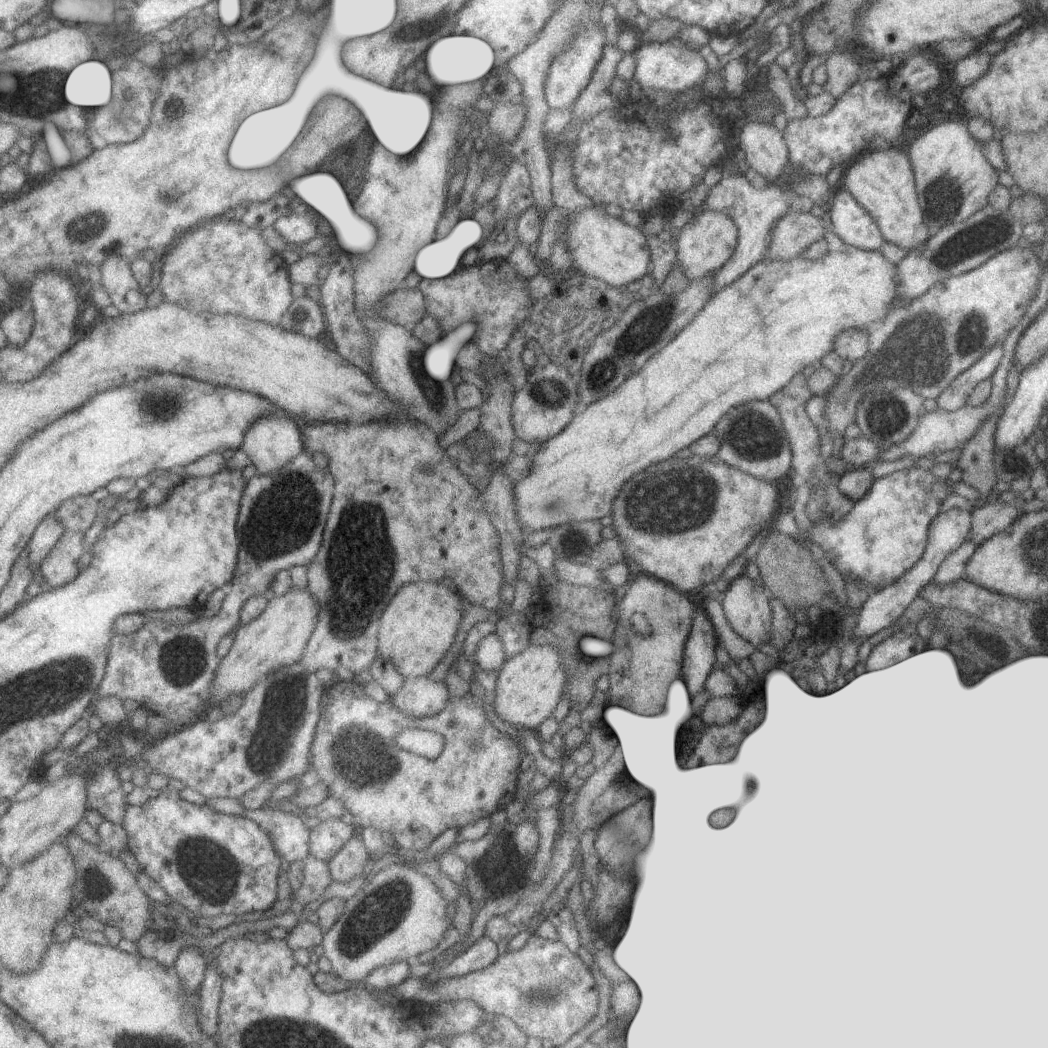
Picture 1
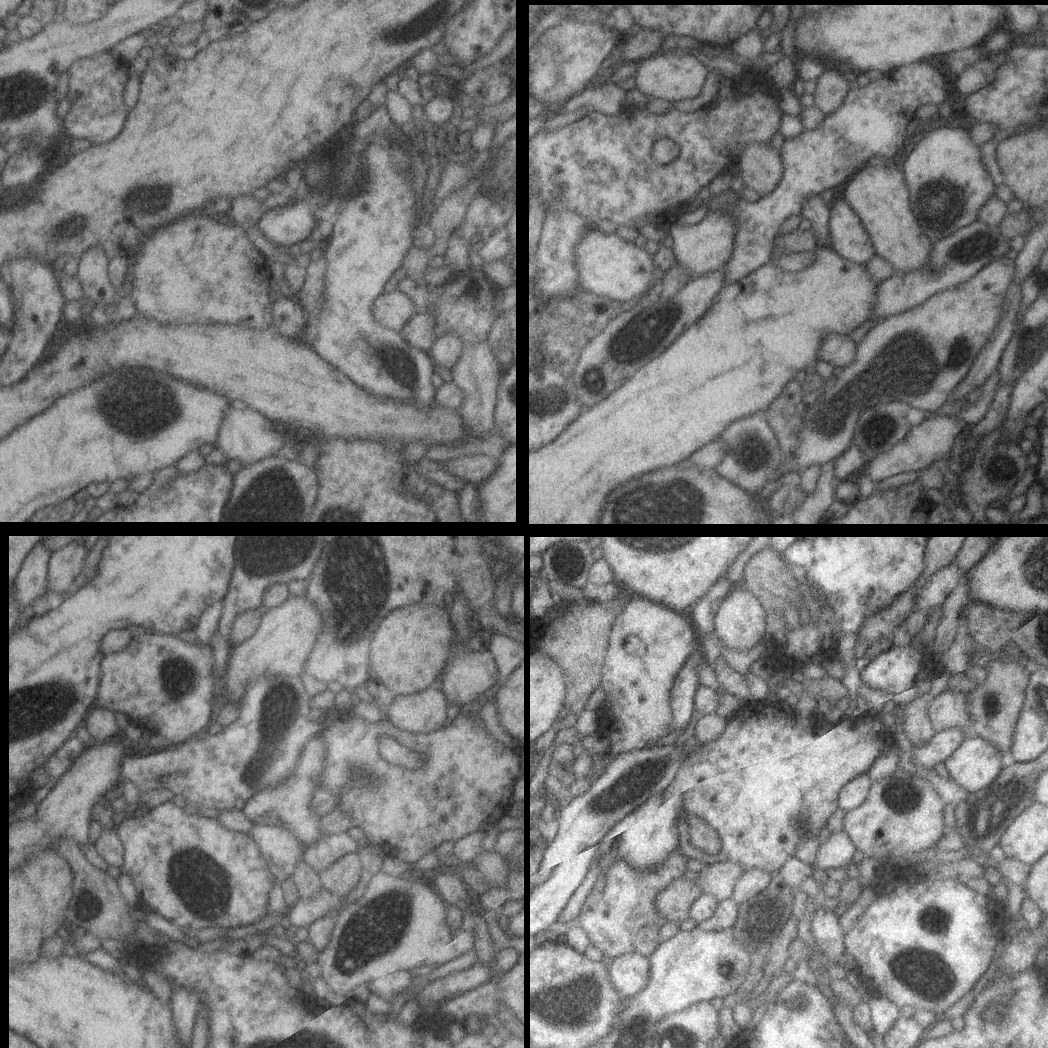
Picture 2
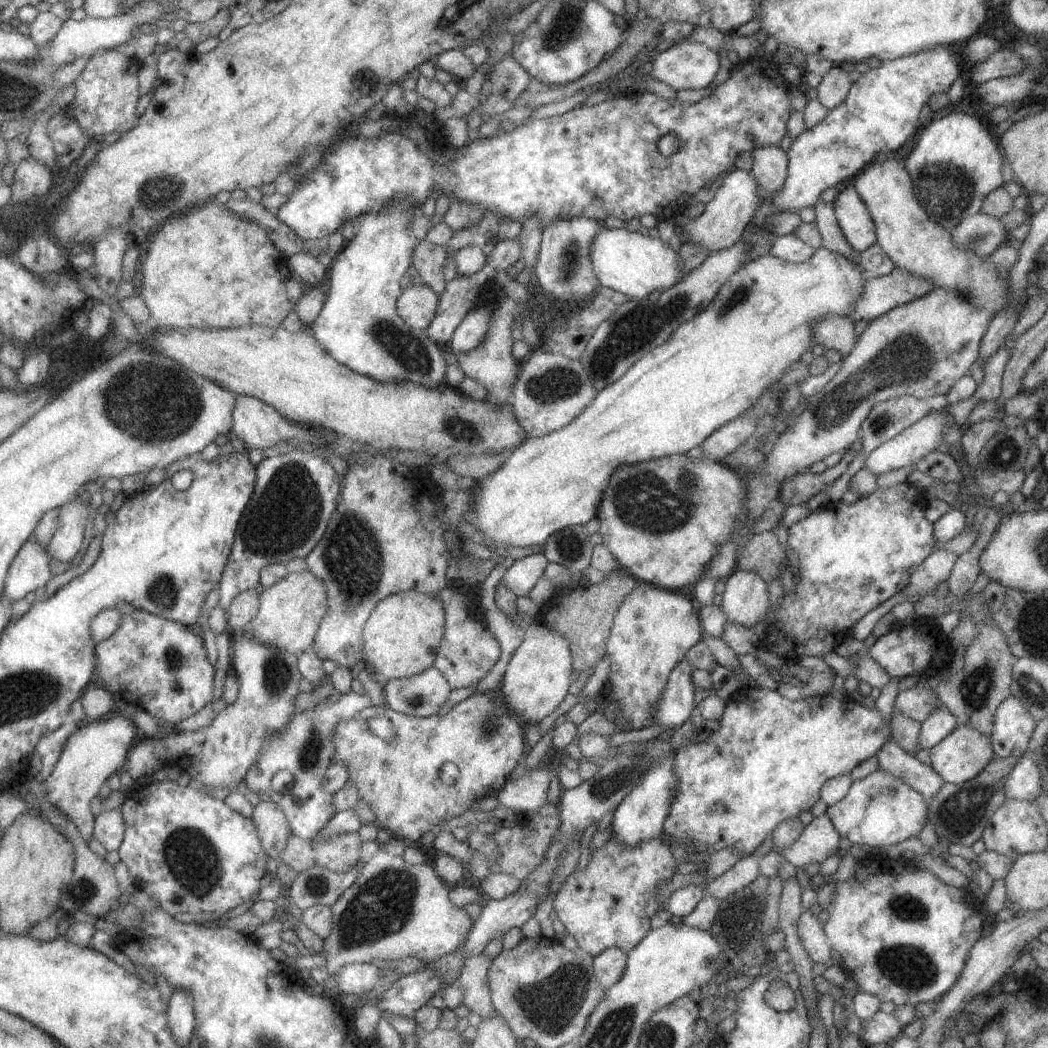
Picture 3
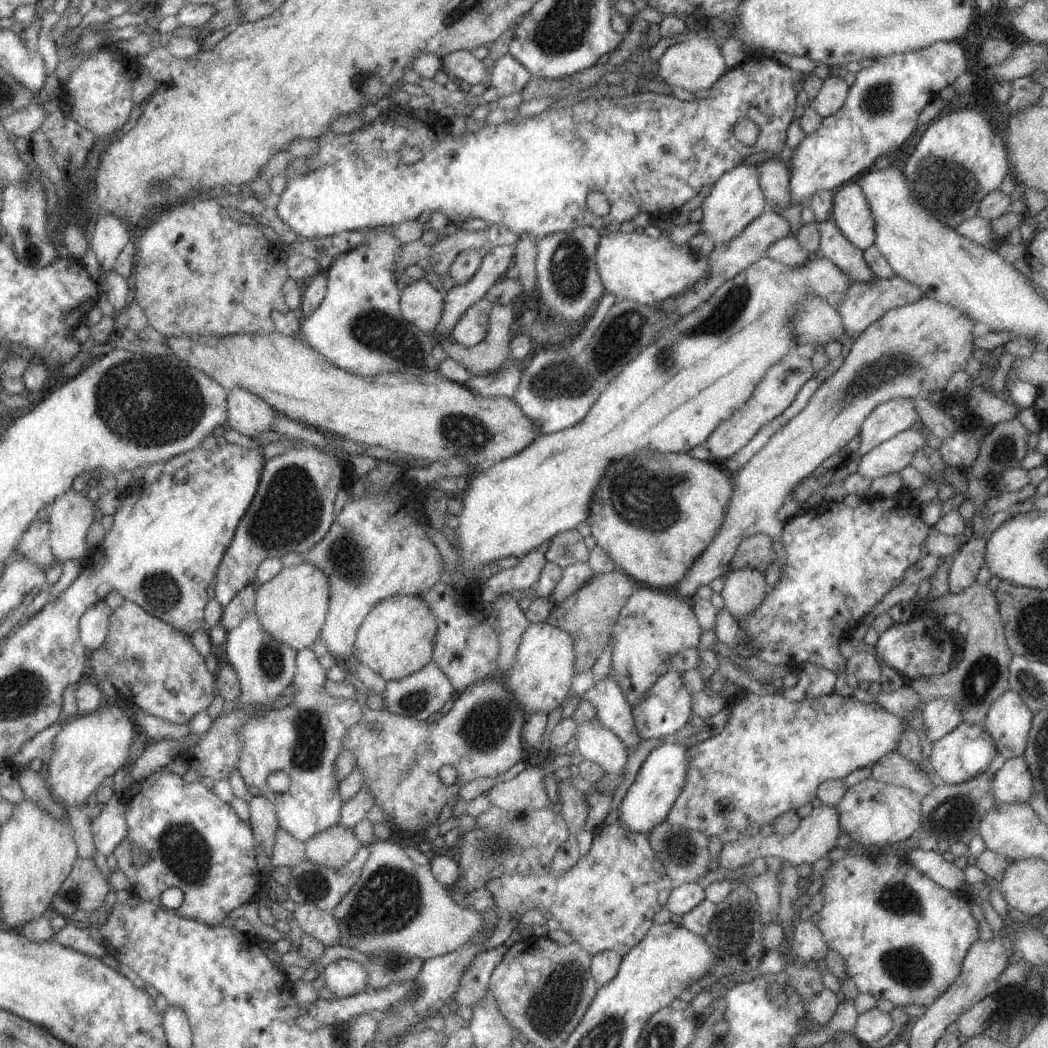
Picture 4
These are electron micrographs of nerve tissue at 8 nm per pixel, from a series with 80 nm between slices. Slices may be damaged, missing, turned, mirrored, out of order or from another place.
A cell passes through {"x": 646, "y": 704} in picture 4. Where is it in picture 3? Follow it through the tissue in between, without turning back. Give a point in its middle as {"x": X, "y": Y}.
{"x": 677, "y": 704}

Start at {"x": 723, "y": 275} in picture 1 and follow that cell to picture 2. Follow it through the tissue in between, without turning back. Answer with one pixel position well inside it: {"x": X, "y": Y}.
{"x": 874, "y": 118}

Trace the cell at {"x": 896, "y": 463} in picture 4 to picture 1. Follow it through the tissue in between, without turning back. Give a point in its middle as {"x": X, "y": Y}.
{"x": 939, "y": 432}

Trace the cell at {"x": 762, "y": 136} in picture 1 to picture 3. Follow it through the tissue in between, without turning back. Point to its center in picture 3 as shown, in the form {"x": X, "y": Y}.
{"x": 770, "y": 164}

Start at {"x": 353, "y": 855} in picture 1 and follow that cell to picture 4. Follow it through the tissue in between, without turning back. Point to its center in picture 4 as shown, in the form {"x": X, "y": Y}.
{"x": 335, "y": 847}

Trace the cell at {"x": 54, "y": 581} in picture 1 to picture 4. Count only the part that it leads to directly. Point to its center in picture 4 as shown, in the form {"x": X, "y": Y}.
{"x": 71, "y": 516}

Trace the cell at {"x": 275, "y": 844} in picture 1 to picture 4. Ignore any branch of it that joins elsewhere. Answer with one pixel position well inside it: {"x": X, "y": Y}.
{"x": 263, "y": 822}

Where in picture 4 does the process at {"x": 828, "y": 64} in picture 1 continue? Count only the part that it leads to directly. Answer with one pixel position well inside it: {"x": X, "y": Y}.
{"x": 834, "y": 91}

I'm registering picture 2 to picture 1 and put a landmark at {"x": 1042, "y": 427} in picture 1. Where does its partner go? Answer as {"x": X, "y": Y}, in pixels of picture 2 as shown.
{"x": 1036, "y": 437}

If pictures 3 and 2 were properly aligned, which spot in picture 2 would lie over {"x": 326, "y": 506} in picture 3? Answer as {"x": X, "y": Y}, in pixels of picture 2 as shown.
{"x": 308, "y": 509}

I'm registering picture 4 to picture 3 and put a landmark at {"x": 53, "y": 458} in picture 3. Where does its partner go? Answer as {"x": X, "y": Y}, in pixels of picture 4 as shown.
{"x": 53, "y": 458}

